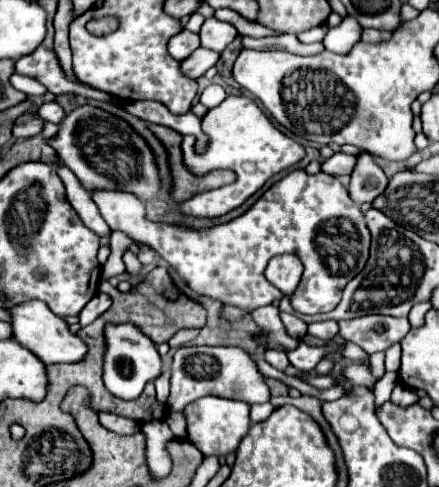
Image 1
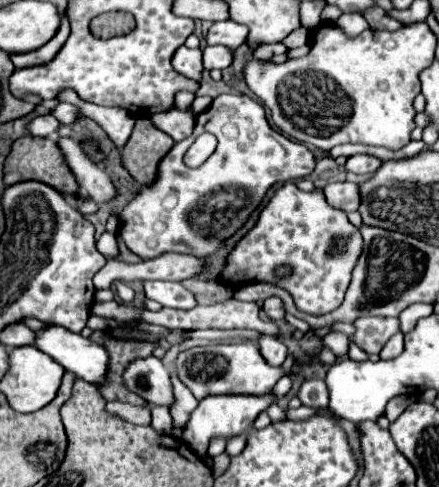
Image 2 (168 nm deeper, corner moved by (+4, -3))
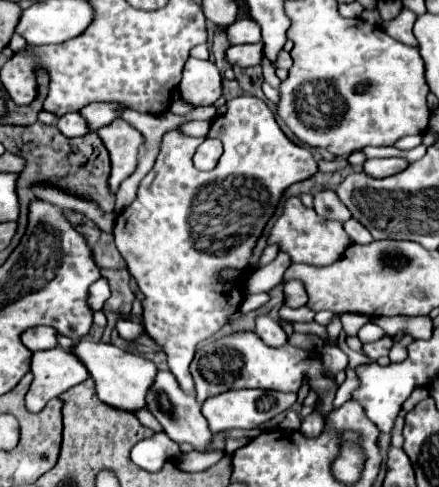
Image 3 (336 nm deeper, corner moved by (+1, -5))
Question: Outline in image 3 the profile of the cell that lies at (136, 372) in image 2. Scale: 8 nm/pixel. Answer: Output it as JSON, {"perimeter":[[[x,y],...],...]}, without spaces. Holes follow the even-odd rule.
{"perimeter":[[[158,371],[158,375],[156,375],[156,379],[154,379],[154,385],[152,385],[146,401],[148,401],[150,413],[160,421],[162,431],[164,431],[174,443],[178,443],[178,445],[188,443],[188,445],[192,445],[198,453],[208,453],[208,451],[212,451],[212,449],[210,449],[210,441],[212,441],[214,433],[210,431],[204,415],[200,413],[200,405],[196,403],[196,397],[194,397],[194,395],[186,395],[186,393],[180,389],[178,381],[174,379],[174,375],[172,375],[170,371]]]}

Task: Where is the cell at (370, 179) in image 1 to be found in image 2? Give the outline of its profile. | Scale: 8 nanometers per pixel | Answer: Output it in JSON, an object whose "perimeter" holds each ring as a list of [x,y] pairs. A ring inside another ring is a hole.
{"perimeter":[[[349,181],[329,183],[329,185],[323,187],[323,191],[325,191],[327,201],[333,207],[337,207],[337,209],[341,209],[345,213],[359,209],[361,197],[359,197],[359,185],[357,183],[349,183]]]}

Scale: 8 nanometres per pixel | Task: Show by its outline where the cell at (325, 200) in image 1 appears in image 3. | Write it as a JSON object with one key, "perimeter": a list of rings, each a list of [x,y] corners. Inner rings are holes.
{"perimeter":[[[292,197],[286,201],[282,217],[276,221],[276,225],[270,231],[268,245],[272,243],[278,243],[280,251],[286,251],[292,257],[292,263],[308,263],[308,265],[324,267],[338,261],[352,241],[346,235],[340,221],[322,219],[316,215],[314,209],[304,207],[298,197]]]}

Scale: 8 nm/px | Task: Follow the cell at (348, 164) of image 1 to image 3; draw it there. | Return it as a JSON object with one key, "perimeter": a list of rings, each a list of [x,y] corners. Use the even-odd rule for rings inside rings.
{"perimeter":[[[368,159],[364,163],[364,173],[368,173],[370,177],[376,177],[376,179],[382,179],[382,177],[390,177],[398,171],[404,171],[410,163],[406,159]]]}

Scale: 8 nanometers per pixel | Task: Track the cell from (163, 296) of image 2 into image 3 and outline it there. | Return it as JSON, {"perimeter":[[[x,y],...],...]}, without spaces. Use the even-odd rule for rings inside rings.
{"perimeter":[[[242,95],[242,97],[236,97],[236,99],[228,101],[226,105],[228,105],[228,113],[222,115],[222,117],[216,117],[216,119],[212,121],[212,127],[210,127],[210,133],[208,133],[208,137],[218,137],[218,139],[222,141],[222,145],[224,145],[224,153],[222,153],[222,157],[220,157],[216,169],[214,169],[214,171],[196,171],[196,167],[192,165],[192,155],[190,155],[188,151],[196,151],[196,147],[202,143],[202,139],[186,137],[186,135],[182,135],[180,129],[168,131],[168,133],[164,135],[164,139],[162,139],[160,155],[158,155],[158,159],[156,159],[154,169],[140,181],[136,199],[132,201],[130,209],[126,207],[126,211],[120,211],[120,213],[118,213],[116,225],[114,225],[116,247],[118,247],[120,255],[122,255],[124,261],[126,261],[126,269],[130,271],[130,275],[136,279],[140,291],[144,293],[144,301],[142,301],[142,309],[144,309],[144,329],[146,329],[148,337],[150,337],[154,343],[158,343],[158,345],[162,347],[162,351],[166,353],[166,357],[168,357],[168,369],[174,373],[176,381],[180,383],[182,391],[186,391],[186,393],[194,393],[194,383],[192,383],[192,375],[190,375],[190,371],[188,371],[188,365],[190,365],[190,361],[192,361],[192,357],[194,357],[194,351],[196,351],[198,341],[204,341],[204,339],[212,337],[222,325],[226,325],[228,319],[230,319],[230,315],[234,315],[234,311],[238,311],[238,307],[240,307],[240,303],[242,303],[242,299],[244,299],[244,291],[240,289],[240,285],[242,285],[240,279],[222,279],[222,277],[220,277],[220,271],[222,271],[222,269],[246,271],[246,269],[248,269],[250,257],[252,257],[252,249],[254,249],[256,241],[260,239],[260,235],[262,235],[266,223],[272,219],[272,215],[274,215],[274,211],[276,211],[276,205],[278,205],[282,193],[284,193],[290,185],[294,185],[294,183],[298,183],[298,181],[304,181],[304,179],[312,177],[312,175],[318,171],[318,165],[316,165],[312,153],[310,153],[306,147],[298,147],[296,143],[292,143],[292,141],[282,133],[282,129],[278,127],[276,119],[274,119],[274,113],[268,109],[268,105],[266,105],[262,99],[252,97],[252,95]]]}

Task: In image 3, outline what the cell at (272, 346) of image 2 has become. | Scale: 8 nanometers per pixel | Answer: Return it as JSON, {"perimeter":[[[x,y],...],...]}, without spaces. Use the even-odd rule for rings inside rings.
{"perimeter":[[[258,315],[256,317],[256,333],[270,347],[280,347],[286,343],[286,333],[278,325],[278,321],[272,319],[270,315]]]}

